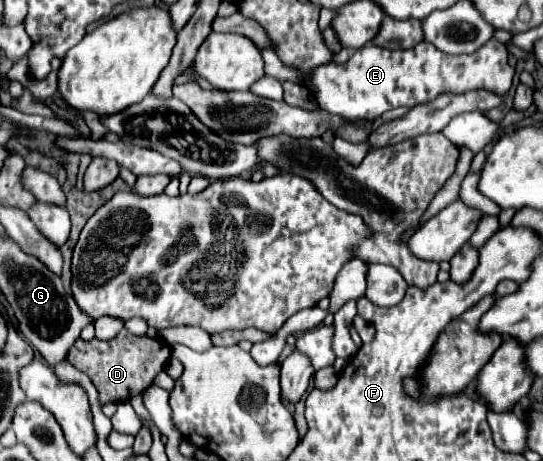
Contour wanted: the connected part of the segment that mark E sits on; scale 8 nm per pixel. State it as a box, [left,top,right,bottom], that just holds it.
[308,39,514,121]

